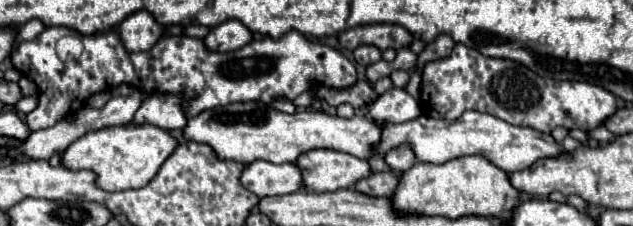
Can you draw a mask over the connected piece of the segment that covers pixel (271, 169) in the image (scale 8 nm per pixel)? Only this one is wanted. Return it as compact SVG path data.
M267 160L247 164L241 172L241 184L259 198L291 194L303 188L297 164L271 164Z

